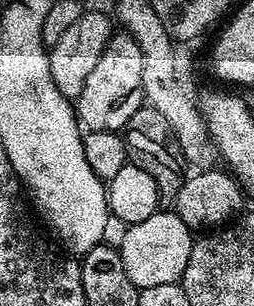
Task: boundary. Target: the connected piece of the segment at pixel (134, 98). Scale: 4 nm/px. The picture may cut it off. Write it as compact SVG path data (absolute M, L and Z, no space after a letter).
M114 33L109 44L103 49L103 57L95 64L95 69L87 76L83 93L75 100L75 110L80 126L85 131L120 132L131 121L133 114L143 105L143 53L135 45L135 37L124 33Z

